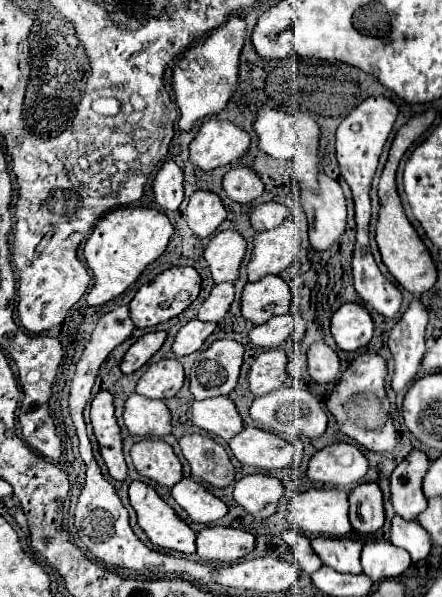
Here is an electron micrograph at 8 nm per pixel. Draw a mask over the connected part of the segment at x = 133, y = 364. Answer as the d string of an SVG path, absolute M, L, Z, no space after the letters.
M147 332L143 334L129 350L127 354L123 356L119 368L123 374L131 374L135 370L139 370L159 348L161 344L165 342L165 332Z

